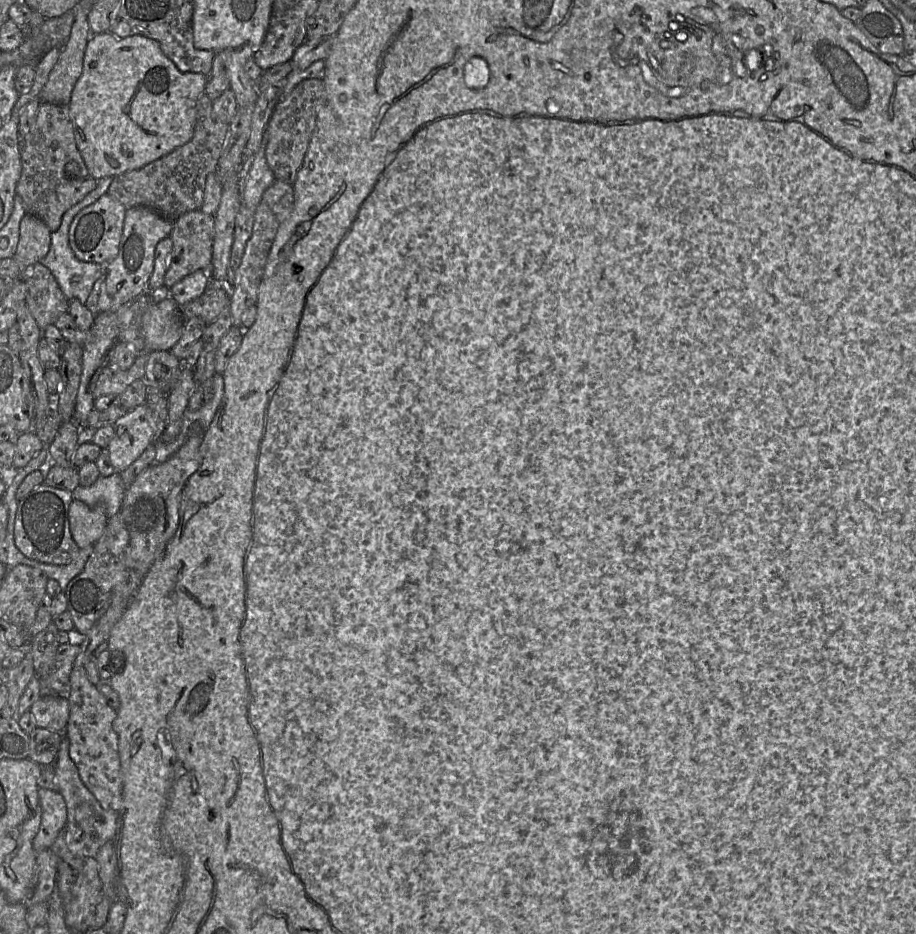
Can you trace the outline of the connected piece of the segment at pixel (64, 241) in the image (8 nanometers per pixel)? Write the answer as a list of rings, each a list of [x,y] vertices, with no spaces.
[[[104,177],[97,181],[96,188],[82,201],[68,209],[63,215],[60,227],[51,234],[51,245],[47,255],[41,260],[55,277],[61,291],[68,300],[77,299],[86,306],[86,301],[93,289],[95,282],[105,274],[105,265],[82,262],[77,259],[69,244],[69,229],[75,216],[84,208],[96,202],[102,195],[108,194],[108,188],[113,177]]]

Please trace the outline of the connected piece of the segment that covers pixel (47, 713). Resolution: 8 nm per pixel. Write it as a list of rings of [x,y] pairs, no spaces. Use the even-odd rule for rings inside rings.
[[[43,694],[30,708],[39,728],[64,733],[69,719],[67,698]]]

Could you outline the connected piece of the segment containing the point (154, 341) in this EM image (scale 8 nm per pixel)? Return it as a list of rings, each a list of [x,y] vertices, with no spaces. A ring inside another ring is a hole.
[[[171,295],[159,303],[152,303],[141,320],[146,352],[172,350],[183,334],[184,324],[181,307]]]

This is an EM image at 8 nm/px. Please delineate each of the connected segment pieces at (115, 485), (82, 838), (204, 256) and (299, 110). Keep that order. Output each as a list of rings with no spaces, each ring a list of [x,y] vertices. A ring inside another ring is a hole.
[[[150,444],[142,455],[123,472],[115,472],[108,477],[100,475],[89,487],[79,485],[72,492],[73,499],[82,501],[88,506],[103,503],[109,519],[120,511],[126,489],[143,470],[156,463],[155,458],[155,444]]]
[[[63,736],[53,768],[54,782],[58,785],[67,808],[67,822],[60,835],[64,835],[67,849],[73,855],[96,858],[99,849],[106,842],[114,841],[119,814],[106,811],[81,780],[78,769],[69,755],[69,741],[65,736]]]
[[[194,210],[183,214],[175,223],[170,234],[172,252],[167,264],[164,286],[173,287],[183,278],[198,270],[209,271],[212,262],[215,216]]]
[[[304,79],[299,82],[294,89],[283,96],[273,111],[266,130],[265,156],[275,180],[285,181],[293,184],[297,173],[303,164],[310,140],[316,127],[317,116],[326,100],[326,92],[322,79]]]

